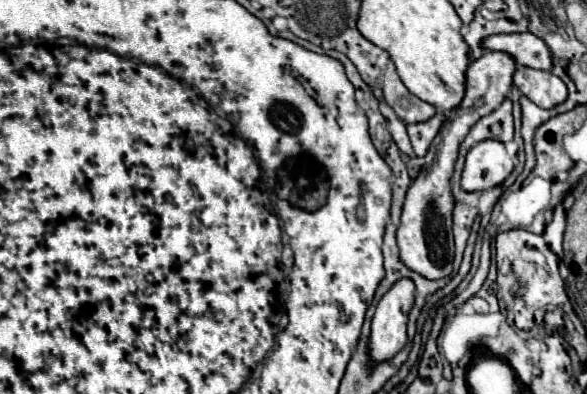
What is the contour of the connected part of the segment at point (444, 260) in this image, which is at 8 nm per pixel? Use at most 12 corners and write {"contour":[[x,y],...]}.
{"contour":[[487,50],[467,70],[411,182],[399,260],[427,280],[453,268],[449,180],[471,126],[509,96],[517,62]]}

